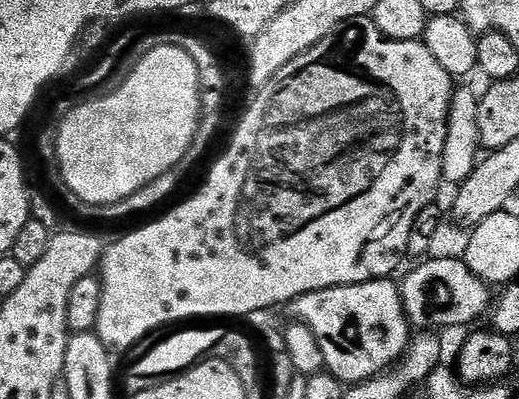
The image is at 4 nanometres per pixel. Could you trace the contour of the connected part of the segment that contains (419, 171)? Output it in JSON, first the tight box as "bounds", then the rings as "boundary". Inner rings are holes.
{"bounds":[97,16,455,353],"boundary":[[[357,16],[344,22],[328,38],[309,48],[304,54],[292,58],[257,93],[250,109],[242,116],[226,153],[215,162],[195,196],[178,204],[167,216],[130,232],[119,238],[115,244],[105,245],[100,261],[100,314],[97,334],[100,342],[111,353],[126,352],[138,344],[149,332],[174,324],[177,320],[194,322],[197,316],[242,316],[249,318],[254,312],[266,312],[273,304],[285,306],[304,294],[312,294],[325,288],[339,288],[345,284],[363,284],[369,280],[393,277],[402,256],[407,255],[406,247],[412,234],[412,226],[420,210],[435,203],[438,187],[443,187],[442,159],[444,138],[448,134],[450,98],[455,85],[452,78],[421,40],[389,40],[376,26],[370,16]]]}

